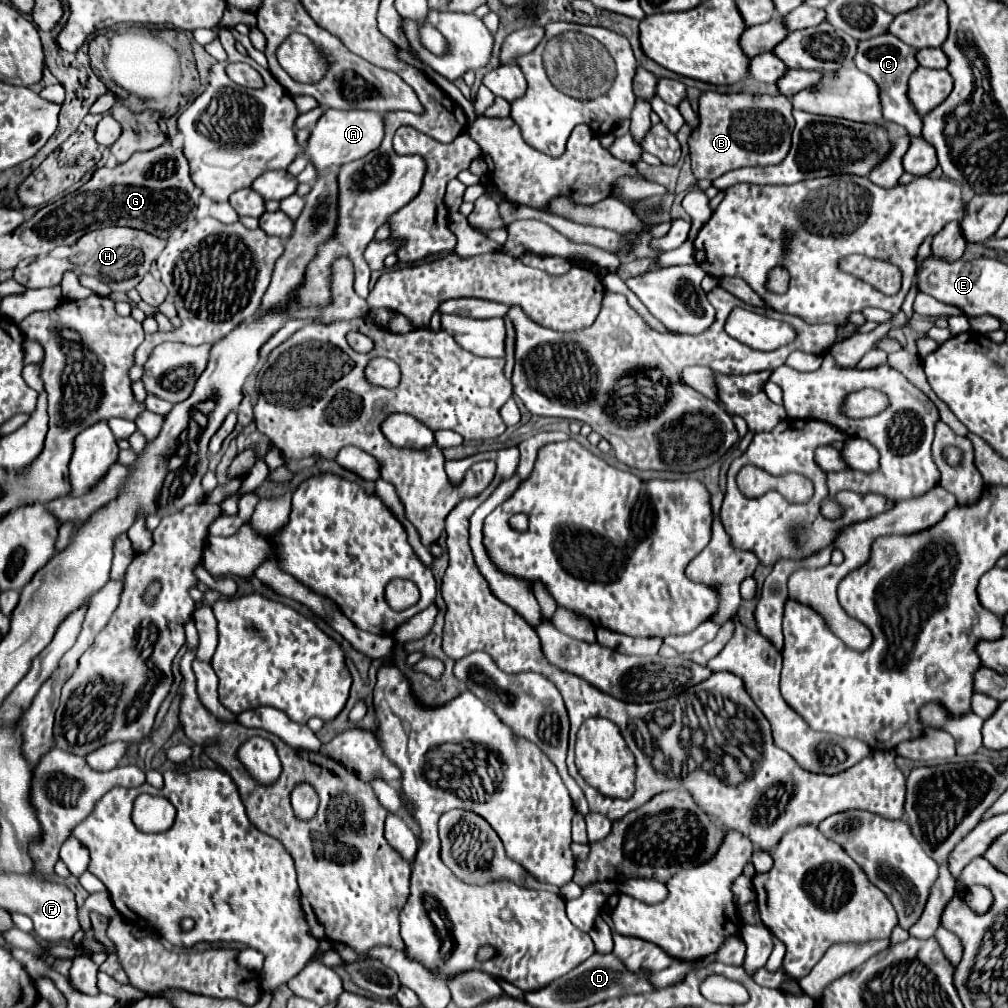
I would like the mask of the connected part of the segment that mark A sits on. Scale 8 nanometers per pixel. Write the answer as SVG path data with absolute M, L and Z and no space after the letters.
M327 109L315 127L311 129L311 135L307 139L305 155L309 157L311 165L317 171L329 169L329 167L341 167L345 163L357 161L359 157L365 157L371 153L371 149L377 149L383 139L383 115L373 111L339 111L339 109Z

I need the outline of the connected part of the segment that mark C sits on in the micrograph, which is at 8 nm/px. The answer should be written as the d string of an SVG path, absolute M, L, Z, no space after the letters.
M883 33L883 35L871 37L867 41L859 41L853 63L857 69L867 73L879 85L883 117L887 121L895 121L895 123L903 125L913 137L921 137L921 117L913 111L911 103L907 101L907 79L917 69L915 51L917 49L911 49L909 45L905 45L891 33Z

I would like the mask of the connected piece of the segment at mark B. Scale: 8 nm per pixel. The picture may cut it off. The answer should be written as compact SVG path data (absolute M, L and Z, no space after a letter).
M707 91L699 99L701 125L689 137L691 169L697 179L717 179L731 169L745 165L777 165L785 159L795 127L791 101L783 95L715 93Z

